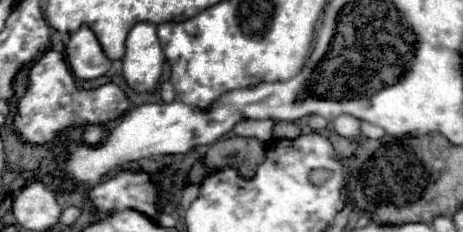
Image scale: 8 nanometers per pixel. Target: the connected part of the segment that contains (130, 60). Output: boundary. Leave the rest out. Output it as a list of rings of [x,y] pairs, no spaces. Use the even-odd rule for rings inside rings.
[[[137,23],[127,37],[123,77],[133,91],[151,91],[163,73],[163,49],[157,39],[157,25]]]

